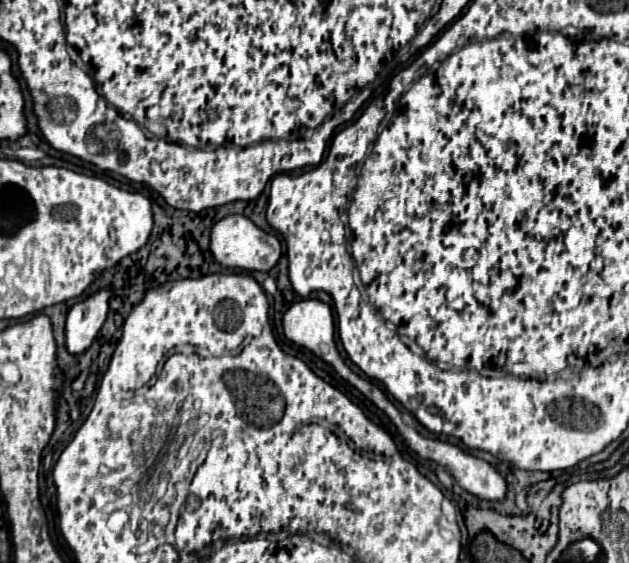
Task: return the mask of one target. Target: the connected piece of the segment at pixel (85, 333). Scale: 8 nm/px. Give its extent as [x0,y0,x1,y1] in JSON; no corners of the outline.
[66,286,112,354]

